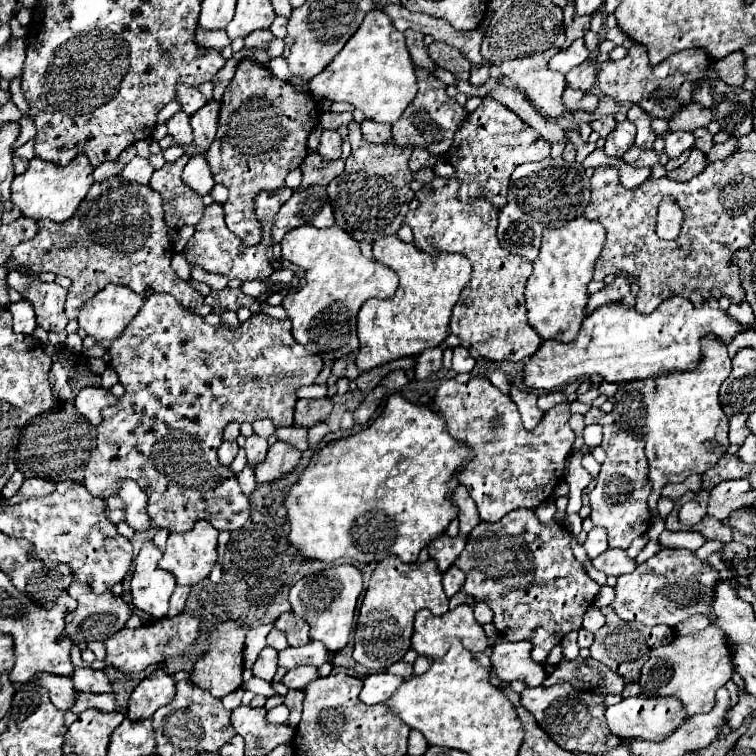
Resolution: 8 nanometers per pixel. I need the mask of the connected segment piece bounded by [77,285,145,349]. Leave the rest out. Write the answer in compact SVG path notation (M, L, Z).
M107 285L79 313L79 327L95 337L97 345L109 349L111 343L125 331L145 299L123 285Z

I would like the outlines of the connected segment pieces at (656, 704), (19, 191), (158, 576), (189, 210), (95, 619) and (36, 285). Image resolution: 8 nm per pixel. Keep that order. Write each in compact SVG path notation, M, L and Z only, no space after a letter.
M627 697L621 703L605 711L607 727L617 737L639 737L649 741L663 741L675 727L685 723L685 711L677 699L645 699L645 697Z
M85 155L75 157L67 167L59 167L41 159L31 159L27 171L21 175L15 175L13 179L11 201L15 207L21 209L23 215L31 217L33 221L51 219L55 223L65 223L75 215L79 203L83 201L89 187L93 185L91 173L93 173L93 167L89 165L89 159Z
M145 541L131 575L133 605L155 619L167 617L169 597L175 589L175 577L157 565L161 555L163 553L153 545L153 541Z
M185 153L175 163L165 163L153 173L149 183L161 195L165 223L169 223L173 229L181 229L183 225L197 225L205 209L199 193L181 181L181 171L187 159L189 155Z
M73 581L71 587L67 589L67 593L79 603L77 609L65 617L65 629L67 629L67 631L65 631L65 633L67 633L65 637L71 639L75 645L107 639L107 635L113 635L115 631L123 629L123 627L125 627L125 621L127 621L129 615L131 615L131 607L129 607L121 597L115 599L115 597L111 595L111 591L103 593L103 595L95 595L95 593L91 593L91 589L89 589L85 583Z
M9 271L7 285L27 299L37 315L37 325L49 333L59 333L65 329L69 319L65 317L65 295L67 289L57 283L43 283L37 275L19 275L17 271Z

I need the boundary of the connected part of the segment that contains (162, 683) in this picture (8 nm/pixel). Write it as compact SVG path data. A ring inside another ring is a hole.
M157 669L149 677L145 677L135 691L131 693L127 717L131 721L149 719L159 707L167 705L175 697L175 681L163 669Z

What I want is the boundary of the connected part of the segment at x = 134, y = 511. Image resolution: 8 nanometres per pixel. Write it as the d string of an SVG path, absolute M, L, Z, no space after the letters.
M125 479L121 483L121 487L117 489L117 497L123 499L125 503L125 523L131 529L147 529L151 527L149 519L147 519L147 495L143 489L139 489L139 485L133 479Z

